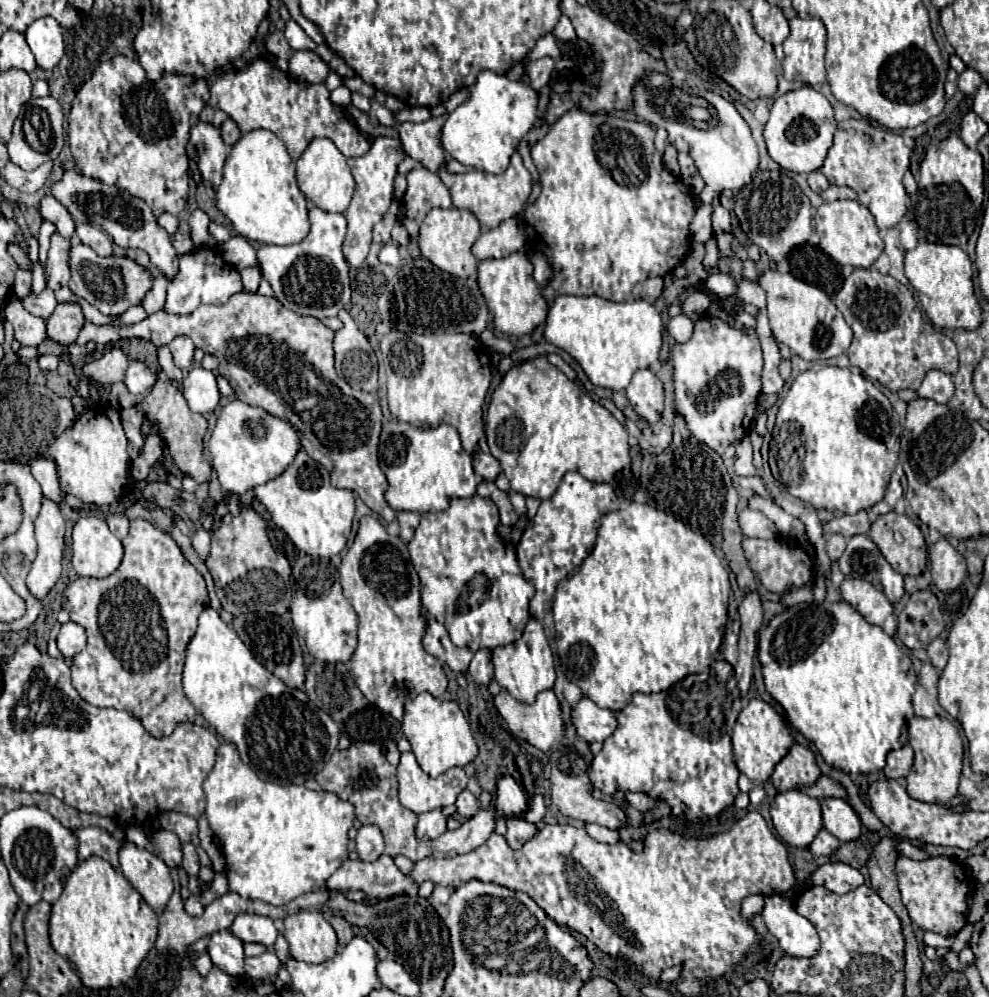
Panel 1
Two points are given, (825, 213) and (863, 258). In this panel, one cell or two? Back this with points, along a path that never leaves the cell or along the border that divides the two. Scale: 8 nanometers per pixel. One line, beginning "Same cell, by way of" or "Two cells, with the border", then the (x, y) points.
Same cell, by way of (840, 238)

